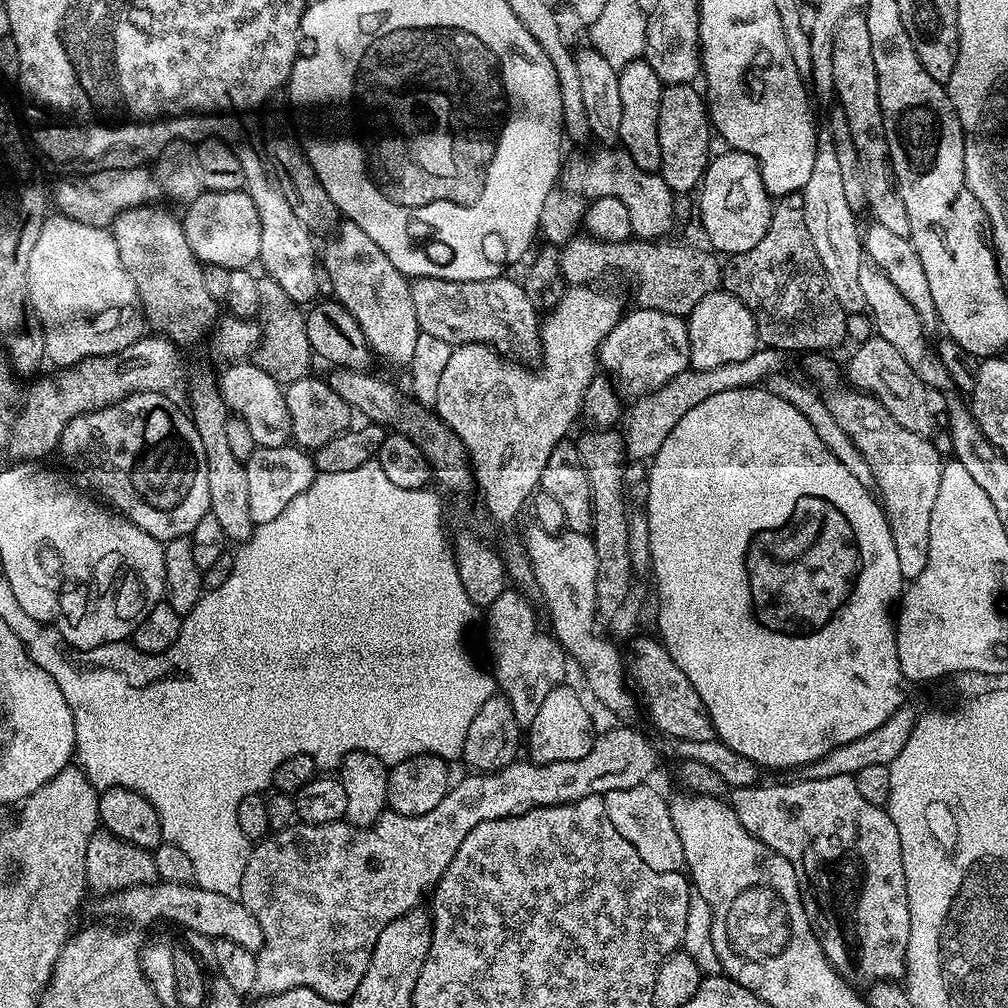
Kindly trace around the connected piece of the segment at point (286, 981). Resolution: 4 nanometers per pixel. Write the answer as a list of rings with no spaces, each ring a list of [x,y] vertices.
[[[632,726],[616,727],[620,728],[612,728],[609,732],[602,733],[601,736],[599,733],[592,741],[590,754],[586,754],[577,760],[533,764],[531,759],[520,758],[506,765],[504,768],[500,768],[497,772],[468,774],[472,776],[458,781],[457,784],[455,781],[449,787],[446,798],[442,798],[442,802],[438,806],[434,806],[434,810],[430,810],[430,814],[403,816],[402,814],[388,810],[385,811],[384,815],[371,828],[358,828],[355,824],[349,824],[344,820],[336,820],[333,824],[306,824],[296,822],[287,828],[273,831],[267,838],[259,841],[252,848],[250,858],[246,862],[246,874],[242,874],[242,886],[240,887],[238,897],[246,906],[246,910],[250,910],[254,914],[254,918],[258,918],[258,926],[262,926],[262,938],[264,939],[264,944],[261,946],[259,952],[256,953],[258,974],[254,978],[252,992],[257,997],[261,997],[273,996],[279,992],[294,990],[295,988],[309,988],[318,994],[322,994],[322,998],[333,1000],[341,1005],[351,1000],[354,990],[358,990],[358,982],[362,982],[362,974],[366,974],[366,966],[370,966],[370,958],[374,954],[374,946],[378,942],[378,934],[382,934],[382,930],[386,930],[386,926],[390,926],[390,922],[394,922],[394,918],[406,914],[410,909],[417,907],[421,903],[420,895],[424,891],[427,893],[429,889],[440,881],[442,874],[450,866],[450,862],[454,858],[458,846],[462,846],[466,834],[470,834],[470,830],[474,830],[474,826],[478,826],[482,822],[515,816],[517,812],[527,812],[530,808],[549,808],[555,804],[573,804],[574,801],[581,800],[587,796],[599,796],[603,798],[610,790],[626,790],[627,788],[633,788],[634,786],[645,783],[649,779],[648,775],[656,768],[656,756],[652,753],[651,746],[648,745],[647,740],[640,733],[635,732],[632,728],[628,728]]]

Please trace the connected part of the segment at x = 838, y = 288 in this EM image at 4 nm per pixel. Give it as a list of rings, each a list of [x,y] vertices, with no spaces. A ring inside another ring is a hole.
[[[820,138],[816,141],[816,158],[814,170],[810,178],[802,185],[804,194],[804,209],[806,210],[806,226],[810,230],[810,238],[814,238],[814,250],[818,250],[818,258],[822,258],[822,266],[830,278],[830,286],[844,307],[845,312],[856,314],[865,307],[859,274],[865,263],[865,248],[862,243],[862,228],[856,225],[857,213],[850,210],[850,202],[846,202],[845,189],[842,186],[841,168],[835,153],[834,142],[831,138]]]

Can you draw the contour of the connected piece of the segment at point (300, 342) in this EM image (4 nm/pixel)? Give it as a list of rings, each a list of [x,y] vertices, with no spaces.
[[[267,274],[261,275],[257,279],[257,284],[258,294],[260,295],[259,340],[254,347],[254,363],[262,370],[266,370],[266,374],[270,374],[270,378],[274,378],[276,383],[281,386],[293,384],[295,380],[305,379],[309,375],[308,367],[311,366],[312,360],[314,361],[310,338],[306,338],[305,313],[288,297],[286,290],[282,290],[282,286],[271,280]]]

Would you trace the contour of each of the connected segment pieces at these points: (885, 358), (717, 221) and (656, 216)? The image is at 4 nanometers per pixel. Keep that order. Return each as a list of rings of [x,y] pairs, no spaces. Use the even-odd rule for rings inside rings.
[[[873,334],[869,336],[872,344],[868,344],[868,348],[864,348],[864,352],[856,348],[860,356],[853,351],[851,356],[856,360],[856,385],[864,384],[860,389],[861,392],[867,392],[868,395],[876,397],[878,400],[884,396],[884,400],[880,403],[886,406],[886,410],[890,415],[893,412],[894,422],[904,420],[908,424],[906,430],[912,431],[913,428],[920,428],[919,436],[931,437],[932,433],[932,404],[928,401],[930,389],[928,385],[922,382],[922,378],[918,378],[913,370],[910,370],[910,362],[906,362],[906,358],[902,358],[902,354],[898,350],[894,350],[894,346],[880,344],[880,336]]]
[[[735,150],[723,151],[709,159],[708,169],[698,185],[700,224],[708,235],[707,243],[717,253],[733,256],[751,250],[765,236],[770,226],[774,200],[768,197],[769,185],[764,184],[760,163],[754,157]]]
[[[600,146],[588,160],[584,173],[580,176],[579,191],[589,201],[598,198],[618,198],[630,211],[632,236],[655,241],[672,224],[672,200],[674,193],[668,189],[663,178],[655,172],[642,170],[620,146]]]

